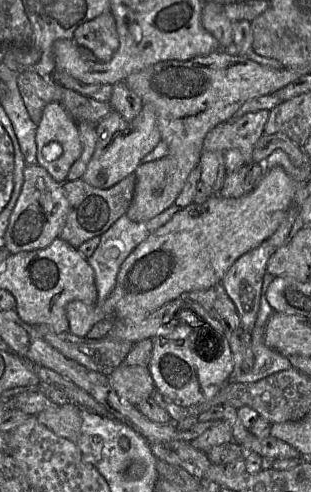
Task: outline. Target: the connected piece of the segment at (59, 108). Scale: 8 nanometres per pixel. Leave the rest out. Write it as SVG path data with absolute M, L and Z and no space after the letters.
M51 102L45 106L37 125L36 145L37 164L45 168L56 182L64 184L71 166L82 153L82 144L77 122L60 103Z

